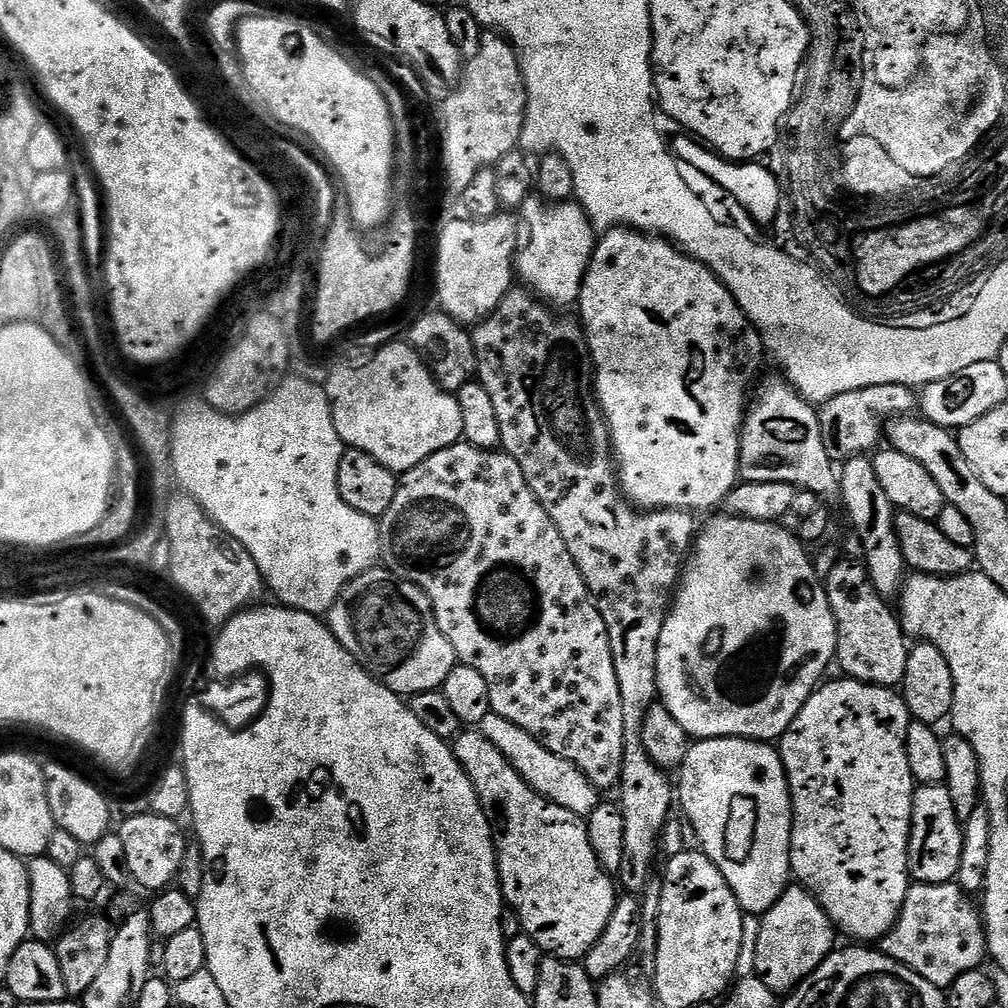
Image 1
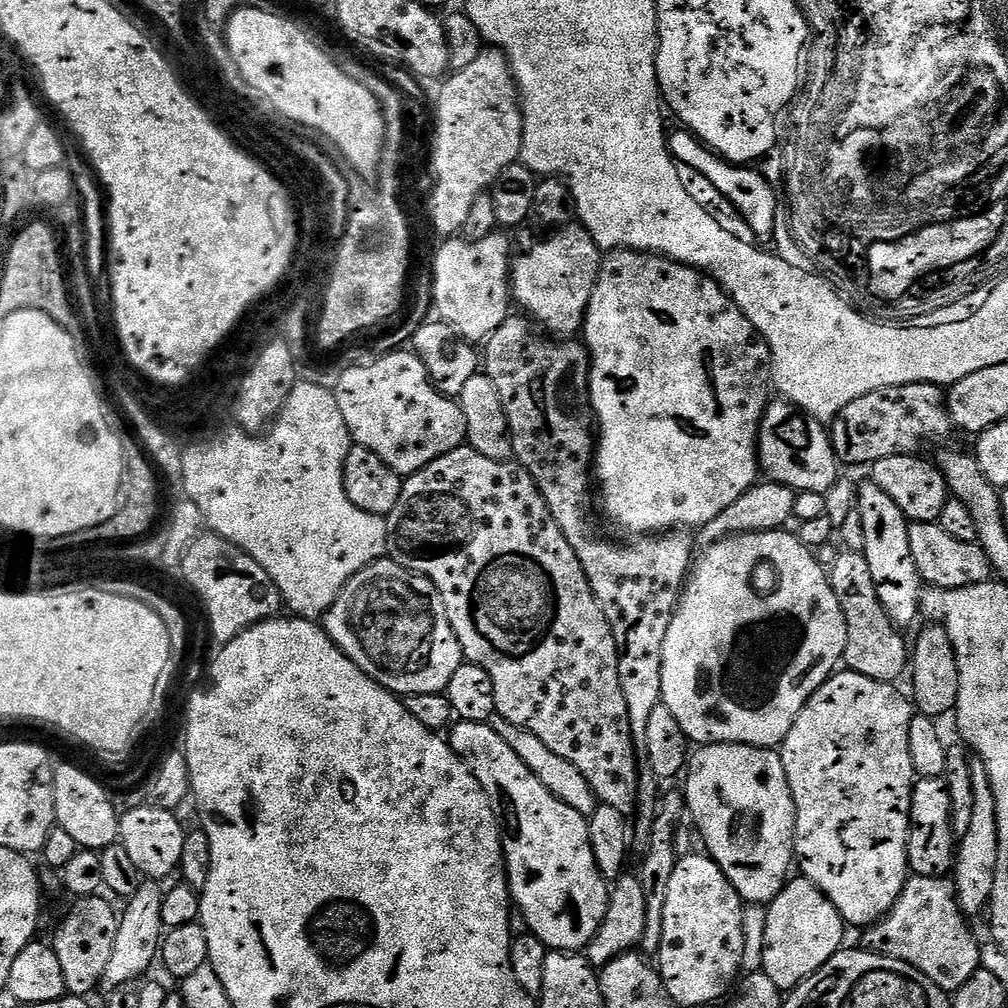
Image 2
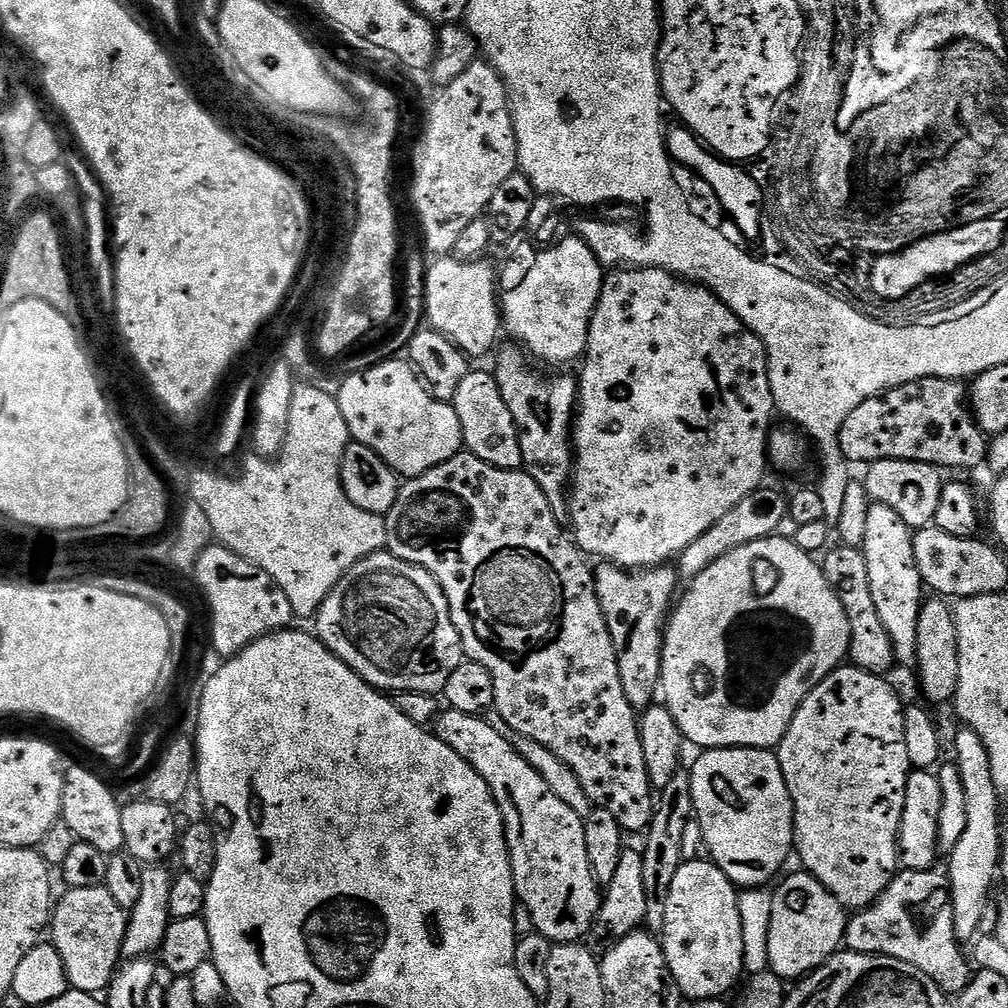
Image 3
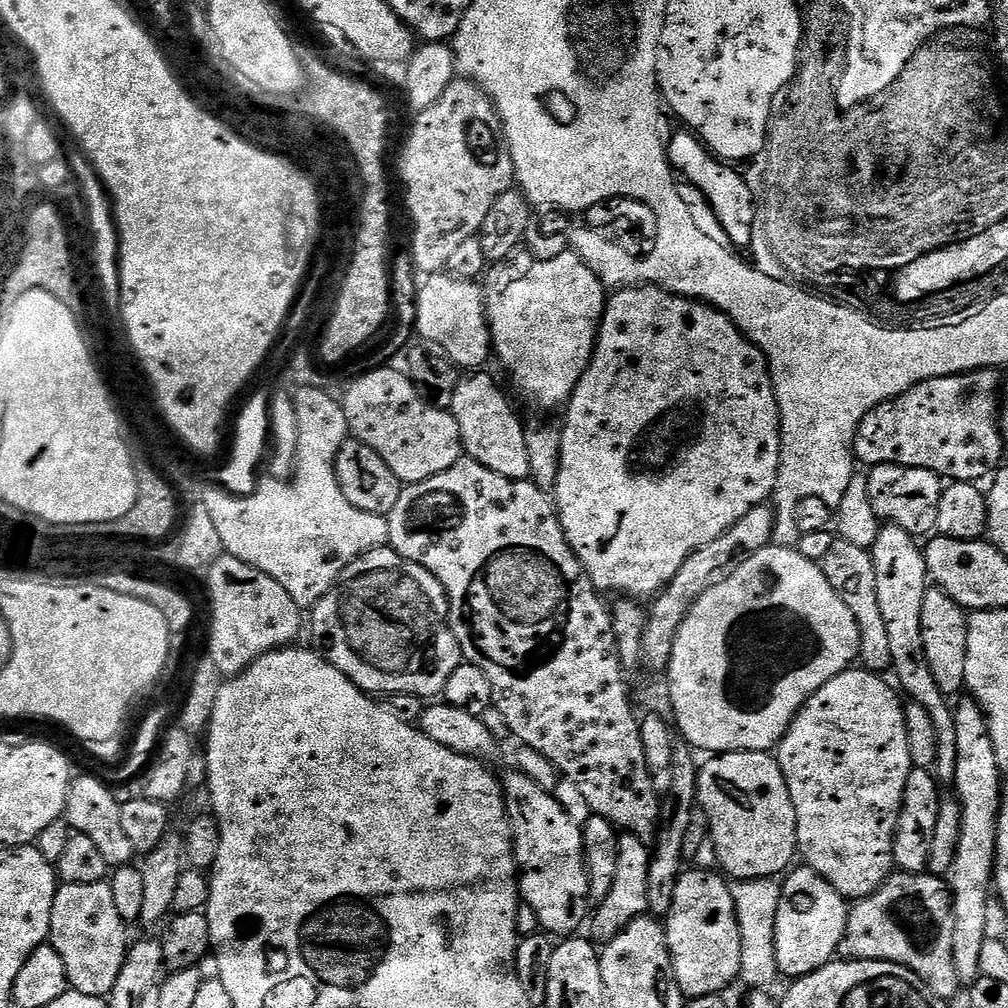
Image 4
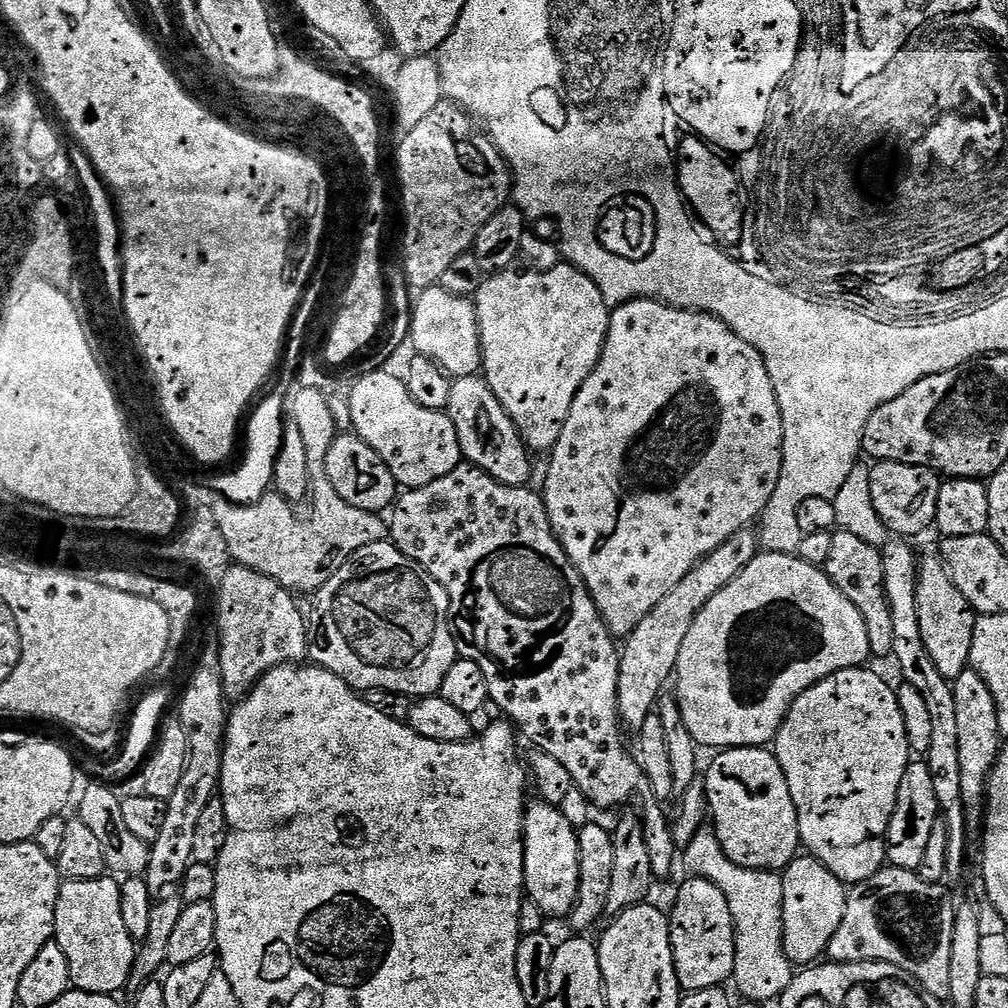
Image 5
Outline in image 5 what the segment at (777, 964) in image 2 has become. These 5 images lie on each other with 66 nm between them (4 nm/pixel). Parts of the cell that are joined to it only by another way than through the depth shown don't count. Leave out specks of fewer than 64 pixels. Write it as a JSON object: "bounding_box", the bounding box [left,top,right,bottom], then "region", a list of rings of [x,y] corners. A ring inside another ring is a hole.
{"bounding_box":[783,854,849,966],"region":[[[807,854],[797,855],[783,869],[784,881],[784,952],[796,966],[812,966],[827,953],[830,938],[842,926],[849,889],[821,860]]]}

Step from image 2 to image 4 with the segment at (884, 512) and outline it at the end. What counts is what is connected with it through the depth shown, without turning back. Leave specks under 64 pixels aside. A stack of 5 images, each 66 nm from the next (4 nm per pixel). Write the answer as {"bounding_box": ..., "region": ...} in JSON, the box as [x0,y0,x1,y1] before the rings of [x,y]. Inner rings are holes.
{"bounding_box":[871,523,958,782],"region":[[[885,523],[883,527],[881,527],[880,533],[876,538],[874,538],[874,542],[871,546],[872,553],[872,561],[874,562],[874,584],[878,586],[878,606],[882,609],[882,618],[886,621],[886,630],[890,634],[890,658],[892,659],[891,667],[893,669],[896,668],[896,676],[900,679],[899,687],[902,689],[904,687],[903,695],[907,697],[909,701],[915,702],[917,704],[921,704],[922,706],[926,706],[926,714],[930,714],[930,718],[934,722],[934,730],[938,734],[938,750],[936,751],[936,763],[934,765],[934,772],[937,777],[941,781],[951,782],[954,778],[954,768],[956,763],[958,762],[958,737],[954,734],[954,708],[950,703],[949,697],[944,695],[944,691],[940,688],[938,682],[934,680],[934,673],[930,670],[930,662],[926,662],[926,646],[922,646],[922,602],[924,601],[924,596],[928,592],[930,587],[930,577],[928,574],[928,567],[926,566],[926,562],[924,561],[924,550],[923,547],[918,543],[916,545],[917,537],[913,535],[911,532],[907,532],[906,530],[902,530],[902,526],[898,526],[897,524]]]}

